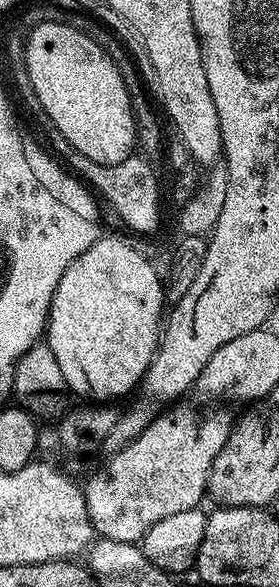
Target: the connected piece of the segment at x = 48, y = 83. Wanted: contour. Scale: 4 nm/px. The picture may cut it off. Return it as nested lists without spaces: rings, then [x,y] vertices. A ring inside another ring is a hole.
[[[70,21],[37,24],[26,35],[24,62],[31,81],[34,101],[47,113],[50,125],[82,156],[99,165],[116,165],[133,154],[137,146],[134,112],[125,84],[109,56],[86,34]]]

